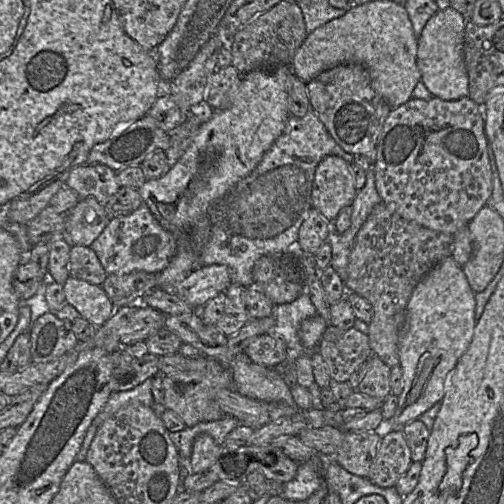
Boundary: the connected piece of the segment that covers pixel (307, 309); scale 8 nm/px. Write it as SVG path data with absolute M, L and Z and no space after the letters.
M305 290L303 294L301 294L297 299L290 303L283 303L274 307L274 311L272 313L275 324L272 328L270 328L266 333L269 335L274 335L280 337L284 340L288 350L290 351L290 359L294 360L298 356L303 354L311 354L311 352L307 352L304 346L301 343L299 337L299 328L300 324L303 320L313 317L317 314L316 308L311 302L309 292Z

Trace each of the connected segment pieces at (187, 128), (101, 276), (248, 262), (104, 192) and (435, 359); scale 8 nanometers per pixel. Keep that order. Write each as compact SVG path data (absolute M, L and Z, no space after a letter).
M206 102L204 112L199 116L192 115L188 111L187 119L169 133L170 145L165 151L169 167L173 166L183 155L189 146L199 126L208 121L213 115L214 109Z
M72 245L69 257L69 275L94 285L102 285L107 273L92 248Z
M311 105L303 117L290 115L283 133L265 152L256 168L210 207L210 237L199 253L198 267L212 264L225 265L230 272L231 284L248 287L254 282L252 271L260 257L294 254L300 226L313 208L311 194L315 170L320 161L329 155L339 156L348 163L353 161L353 155L336 143Z
M83 164L71 169L65 176L65 186L74 190L81 199L95 198L98 202L106 202L120 188L117 172L103 164Z
M452 256L437 263L416 285L406 307L404 323L399 332L398 356L402 371L403 390L392 421L386 427L401 428L416 420L434 404L440 403L447 388L448 378L458 360L468 348L474 333L475 293Z

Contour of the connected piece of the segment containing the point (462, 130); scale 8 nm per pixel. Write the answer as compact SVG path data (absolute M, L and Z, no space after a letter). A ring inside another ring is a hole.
M435 96L431 99L410 98L404 104L390 110L378 139L376 159L372 164L372 169L375 174L375 187L382 201L393 205L401 217L431 230L453 235L462 227L468 226L478 211L486 205L492 192L492 171L488 157L482 107L468 96L451 101Z

